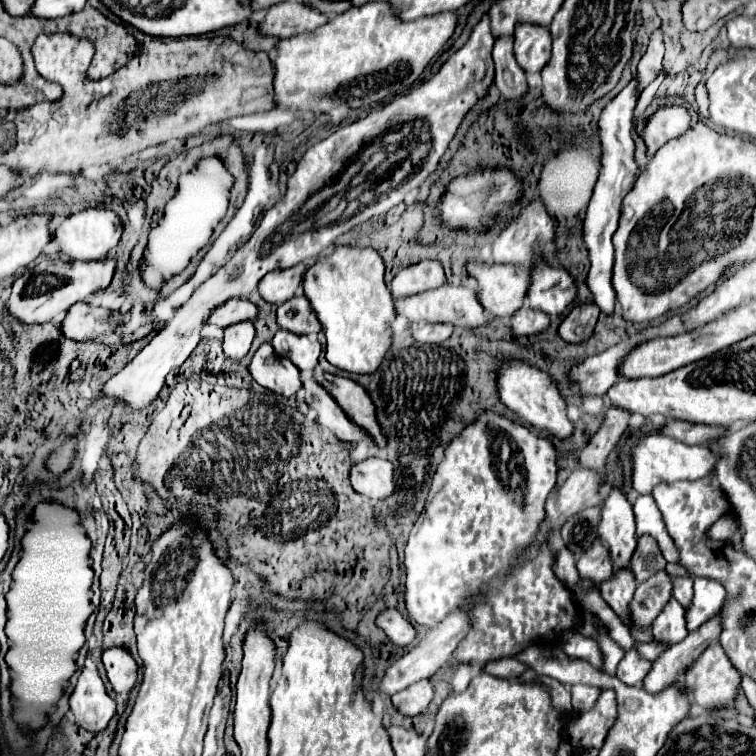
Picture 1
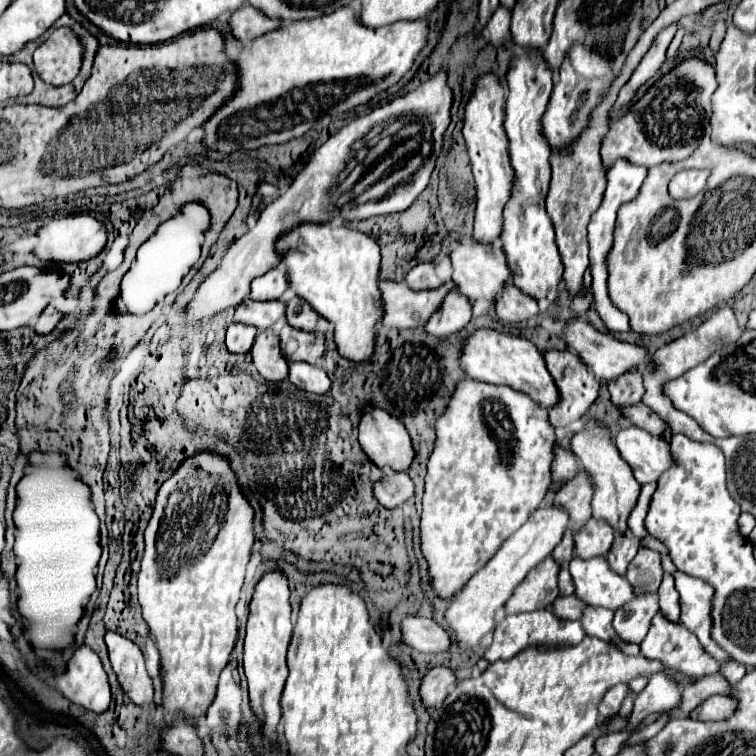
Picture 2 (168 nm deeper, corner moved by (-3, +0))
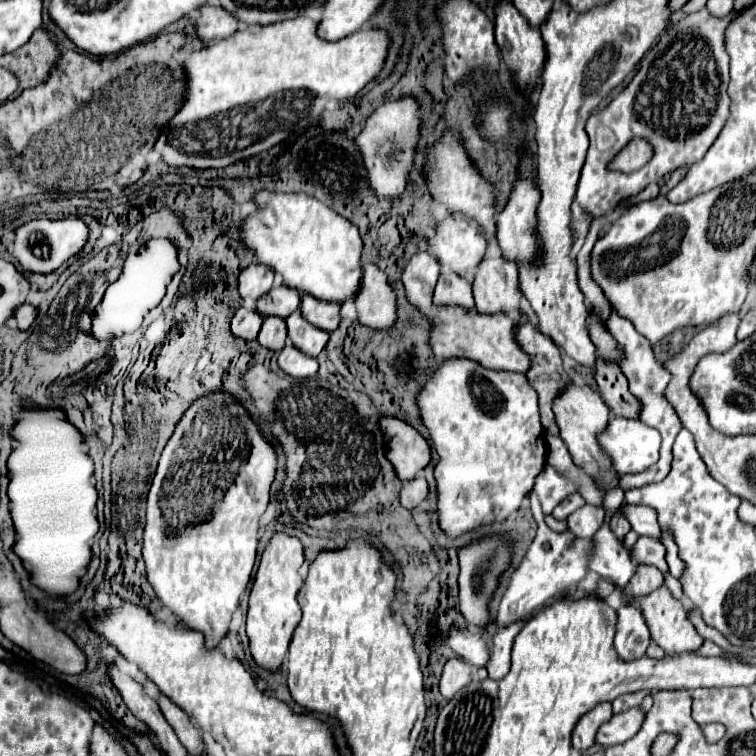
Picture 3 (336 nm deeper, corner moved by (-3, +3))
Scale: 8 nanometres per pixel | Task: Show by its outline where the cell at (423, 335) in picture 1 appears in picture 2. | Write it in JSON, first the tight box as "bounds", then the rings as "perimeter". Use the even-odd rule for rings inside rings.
{"bounds":[427,289,471,337],"perimeter":[[[457,289],[447,293],[447,299],[443,299],[443,305],[431,315],[427,321],[427,333],[435,337],[447,337],[459,329],[463,329],[471,319],[471,303],[465,295],[461,295]]]}

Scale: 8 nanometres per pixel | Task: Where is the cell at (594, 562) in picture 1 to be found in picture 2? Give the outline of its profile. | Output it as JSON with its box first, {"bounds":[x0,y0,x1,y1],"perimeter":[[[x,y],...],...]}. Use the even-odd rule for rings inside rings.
{"bounds":[573,517,613,559],"perimeter":[[[591,517],[581,529],[579,533],[573,535],[575,539],[575,555],[581,559],[589,559],[589,557],[597,557],[597,555],[607,555],[611,541],[613,541],[613,529],[611,525],[607,525],[607,521],[595,521],[595,517]]]}

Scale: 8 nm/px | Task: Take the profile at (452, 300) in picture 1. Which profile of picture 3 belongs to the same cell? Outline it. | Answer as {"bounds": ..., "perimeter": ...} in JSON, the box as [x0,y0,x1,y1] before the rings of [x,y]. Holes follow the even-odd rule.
{"bounds":[355,264,397,330],"perimeter":[[[365,264],[363,270],[363,290],[359,290],[359,298],[355,298],[359,322],[375,330],[389,330],[397,322],[395,288],[375,264]]]}

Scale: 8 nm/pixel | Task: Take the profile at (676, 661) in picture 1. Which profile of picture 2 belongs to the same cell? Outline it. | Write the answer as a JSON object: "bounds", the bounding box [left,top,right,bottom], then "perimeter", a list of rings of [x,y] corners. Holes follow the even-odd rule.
{"bounds":[623,673,681,733],"perimeter":[[[663,673],[653,675],[649,679],[647,687],[639,695],[635,695],[633,709],[627,719],[627,729],[623,729],[623,731],[627,731],[627,733],[637,731],[637,727],[643,723],[645,717],[649,717],[653,713],[665,713],[665,711],[673,709],[679,701],[681,701],[679,685]]]}

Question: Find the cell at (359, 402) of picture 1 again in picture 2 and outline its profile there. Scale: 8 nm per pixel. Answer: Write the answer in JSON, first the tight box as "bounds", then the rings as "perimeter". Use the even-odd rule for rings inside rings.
{"bounds":[359,407,415,471],"perimeter":[[[375,407],[365,409],[361,423],[359,423],[359,443],[361,443],[363,451],[367,453],[367,457],[379,469],[389,467],[393,471],[407,471],[415,457],[411,437],[407,437],[407,429],[403,429],[403,423],[383,409],[375,409]]]}

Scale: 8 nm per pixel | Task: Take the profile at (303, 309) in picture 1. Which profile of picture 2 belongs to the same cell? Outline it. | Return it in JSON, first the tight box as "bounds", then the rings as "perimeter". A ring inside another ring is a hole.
{"bounds":[287,297,329,333],"perimeter":[[[293,297],[287,303],[287,321],[295,329],[313,331],[313,333],[317,333],[317,331],[325,333],[329,327],[329,321],[323,319],[319,313],[315,313],[315,309],[301,297]]]}

